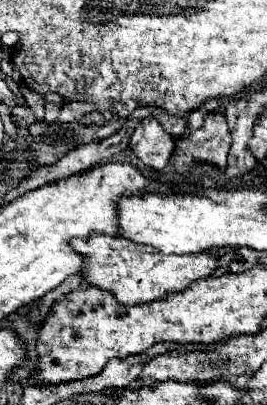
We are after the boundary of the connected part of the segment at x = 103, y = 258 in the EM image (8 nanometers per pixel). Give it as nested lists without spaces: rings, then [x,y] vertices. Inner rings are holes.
[[[89,235],[85,239],[71,239],[69,245],[83,257],[85,265],[81,277],[99,289],[113,293],[119,305],[139,305],[155,299],[163,299],[165,293],[185,291],[193,281],[213,275],[217,269],[217,257],[209,253],[199,255],[163,255],[147,245],[131,243],[129,239],[109,235]]]

